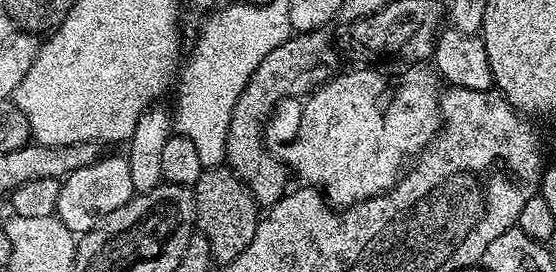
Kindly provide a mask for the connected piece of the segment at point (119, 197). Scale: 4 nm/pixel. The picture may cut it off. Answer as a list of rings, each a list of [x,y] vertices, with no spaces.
[[[126,155],[106,156],[81,170],[69,173],[62,181],[61,198],[57,200],[55,215],[70,232],[76,234],[92,232],[109,214],[113,214],[113,210],[125,206],[136,195]]]

